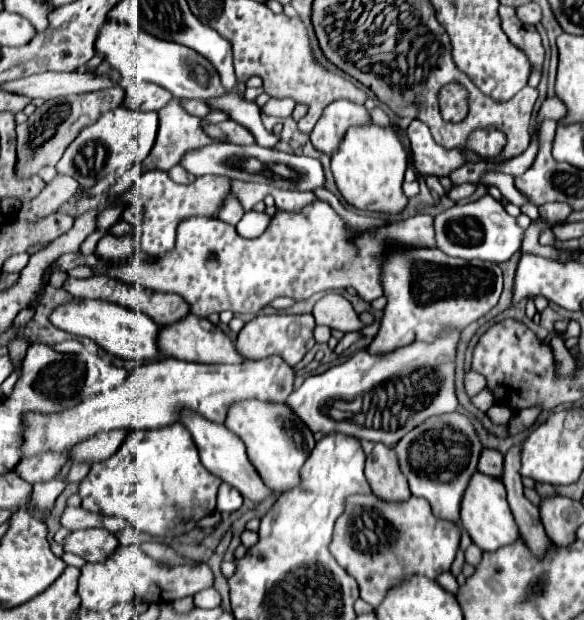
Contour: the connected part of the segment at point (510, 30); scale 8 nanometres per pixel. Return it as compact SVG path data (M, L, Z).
M502 6L498 10L498 14L502 20L502 28L504 28L506 36L510 38L510 42L514 42L520 50L524 50L528 54L528 60L532 64L532 74L530 74L528 86L538 86L540 76L542 76L542 64L544 64L544 46L542 46L542 38L538 34L536 26L524 24L516 16L516 8L510 8L510 6Z

